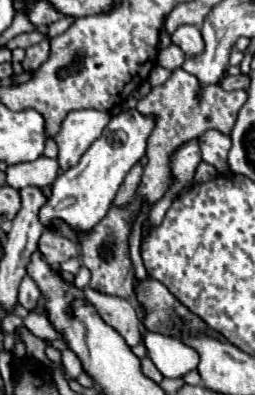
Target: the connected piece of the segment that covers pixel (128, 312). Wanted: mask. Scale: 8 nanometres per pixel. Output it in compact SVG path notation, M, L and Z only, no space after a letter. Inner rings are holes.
M84 288L84 292L86 298L98 308L102 320L106 320L106 324L112 326L130 346L136 346L142 340L138 314L130 300L118 300L118 296L106 296L102 292L94 292L92 288Z

